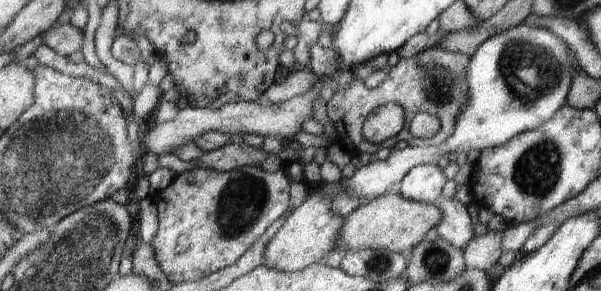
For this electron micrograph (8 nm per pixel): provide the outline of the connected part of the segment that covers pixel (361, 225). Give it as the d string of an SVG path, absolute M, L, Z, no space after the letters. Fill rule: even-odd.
M386 192L357 208L345 218L338 245L345 245L346 252L364 249L386 249L406 255L411 248L419 245L428 229L442 220L442 214L435 205L406 200L398 193Z

